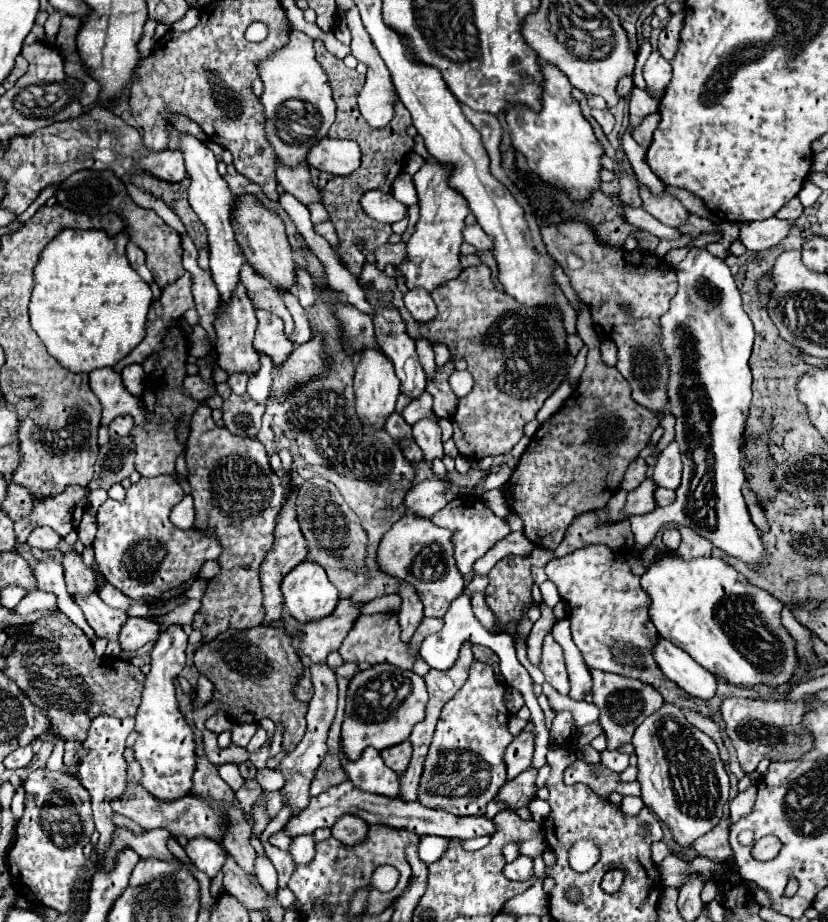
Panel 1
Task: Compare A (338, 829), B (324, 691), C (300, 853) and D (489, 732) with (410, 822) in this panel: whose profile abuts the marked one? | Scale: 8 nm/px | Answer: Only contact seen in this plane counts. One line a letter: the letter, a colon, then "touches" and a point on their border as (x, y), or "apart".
A: touches (353, 815)
B: touches (303, 808)
C: touches (301, 834)
D: touches (447, 811)

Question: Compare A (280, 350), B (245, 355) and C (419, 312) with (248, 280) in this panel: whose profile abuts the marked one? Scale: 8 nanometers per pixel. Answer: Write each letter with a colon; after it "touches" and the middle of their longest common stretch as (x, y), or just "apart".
A: touches (275, 315)
B: touches (248, 295)
C: apart

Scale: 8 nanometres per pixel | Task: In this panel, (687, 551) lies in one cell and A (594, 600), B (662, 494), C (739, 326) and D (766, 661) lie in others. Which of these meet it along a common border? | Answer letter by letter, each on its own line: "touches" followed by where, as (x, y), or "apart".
A: apart
B: apart
C: touches (697, 533)
D: touches (691, 558)

